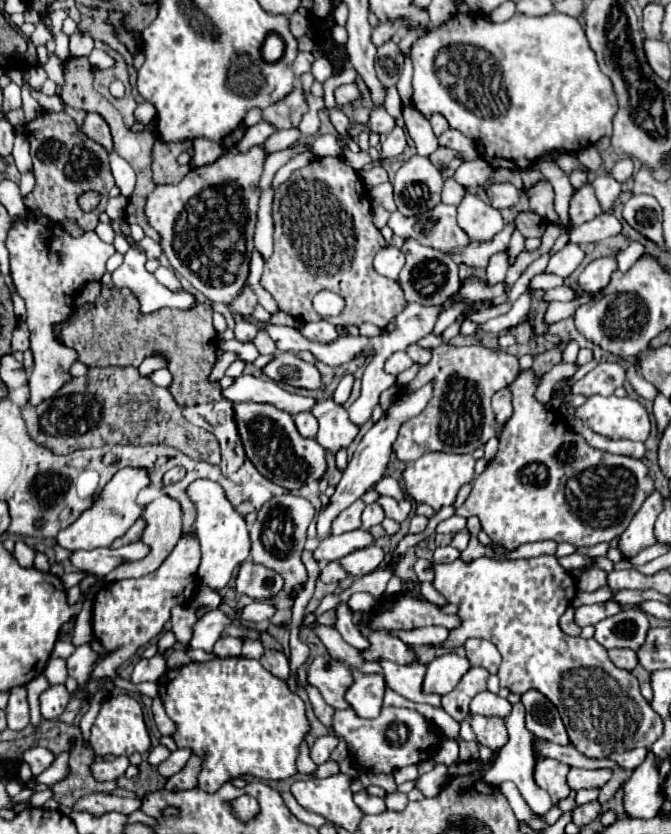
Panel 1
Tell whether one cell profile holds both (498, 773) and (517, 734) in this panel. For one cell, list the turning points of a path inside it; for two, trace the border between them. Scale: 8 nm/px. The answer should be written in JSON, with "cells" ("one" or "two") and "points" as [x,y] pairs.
{"cells":"one","points":[[512,754]]}

